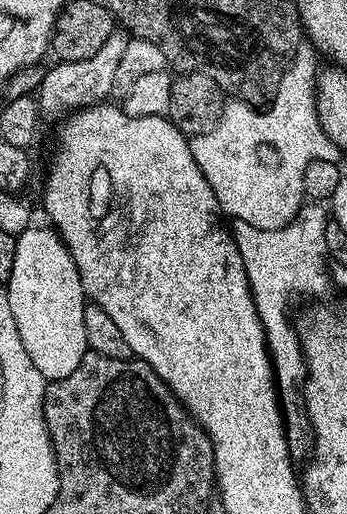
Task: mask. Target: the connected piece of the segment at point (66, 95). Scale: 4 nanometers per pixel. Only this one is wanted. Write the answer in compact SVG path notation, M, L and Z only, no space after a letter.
M115 29L111 37L107 37L103 49L95 53L95 57L87 57L83 61L54 62L54 67L42 74L39 88L39 102L41 110L46 116L57 115L60 111L91 107L95 103L108 100L115 85L115 72L119 60L127 49L130 36L124 30Z

